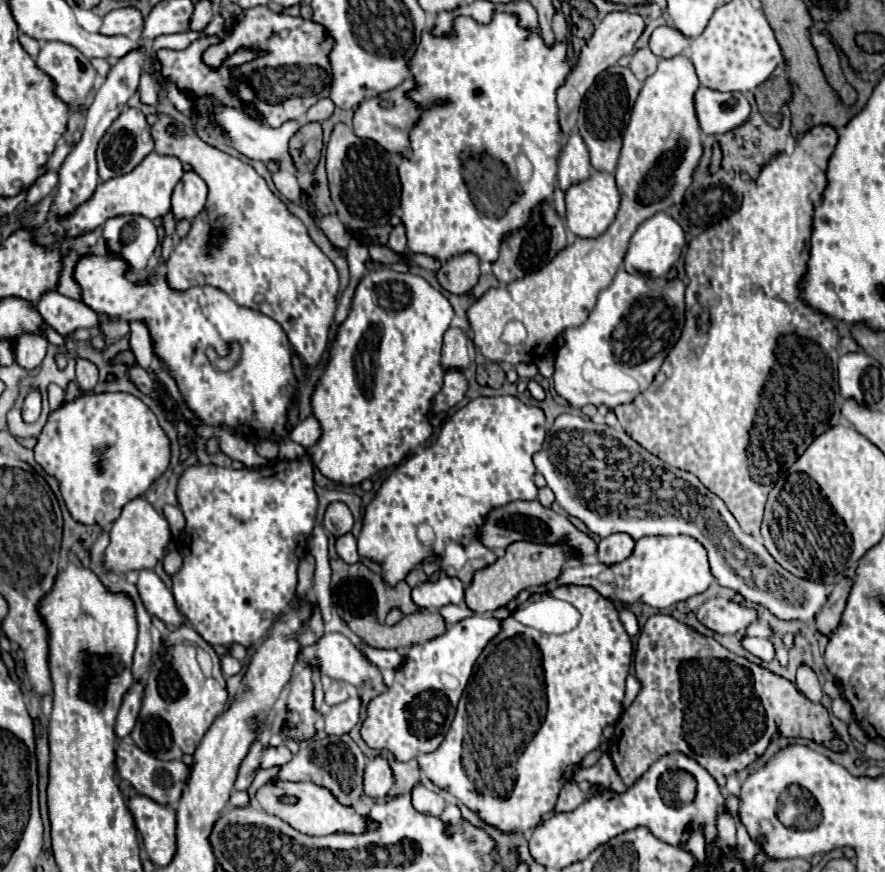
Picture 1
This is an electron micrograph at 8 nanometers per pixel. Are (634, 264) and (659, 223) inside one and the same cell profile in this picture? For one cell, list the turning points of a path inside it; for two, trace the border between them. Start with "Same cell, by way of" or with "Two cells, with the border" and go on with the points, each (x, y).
Same cell, by way of (651, 228)

